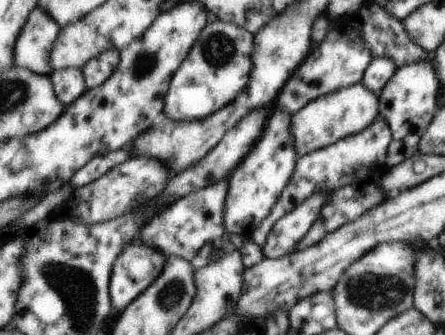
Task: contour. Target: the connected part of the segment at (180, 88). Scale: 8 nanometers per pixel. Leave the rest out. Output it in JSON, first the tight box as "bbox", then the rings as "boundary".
{"bbox":[163,22,253,121],"boundary":[[[211,22],[203,30],[172,76],[173,84],[169,84],[169,92],[165,95],[163,114],[171,120],[196,121],[211,116],[233,102],[248,84],[253,36],[247,30],[225,22]]]}

